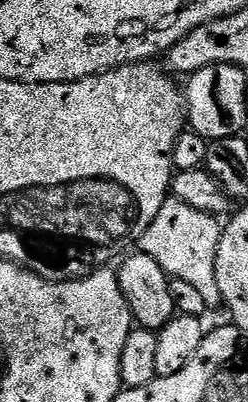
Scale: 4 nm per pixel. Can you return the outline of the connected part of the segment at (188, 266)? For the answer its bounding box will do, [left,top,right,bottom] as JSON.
[140,197,223,308]

